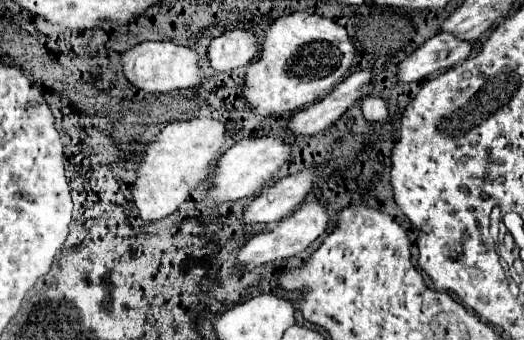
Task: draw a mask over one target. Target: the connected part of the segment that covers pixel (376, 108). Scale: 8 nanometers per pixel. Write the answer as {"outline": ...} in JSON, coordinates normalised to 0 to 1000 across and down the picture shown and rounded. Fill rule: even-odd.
{"outline":[[[700,279],[689,291],[689,326],[700,356],[727,362],[739,350],[739,297],[727,279]]]}

